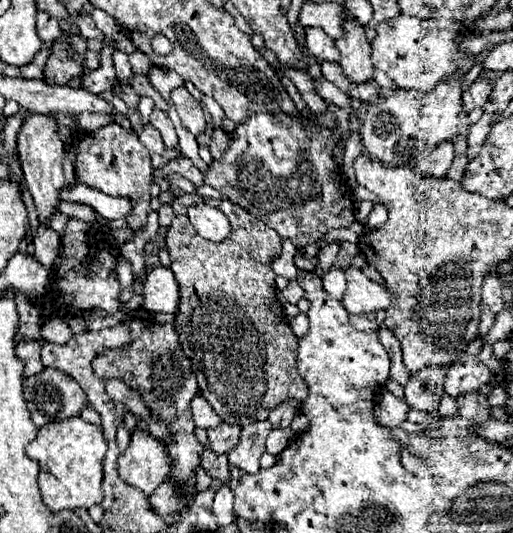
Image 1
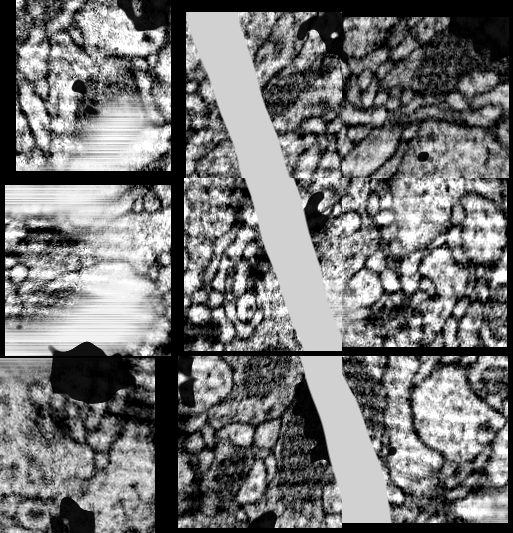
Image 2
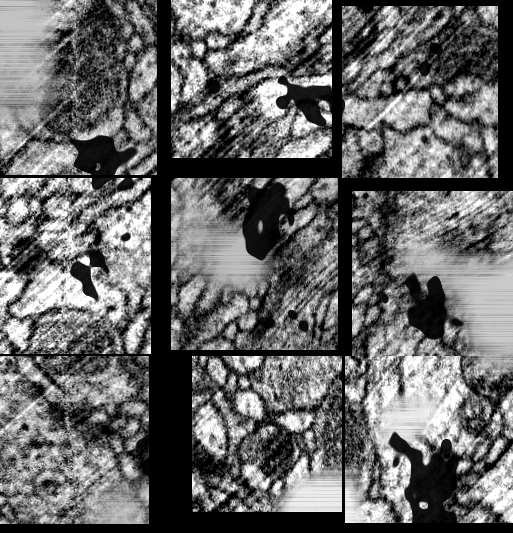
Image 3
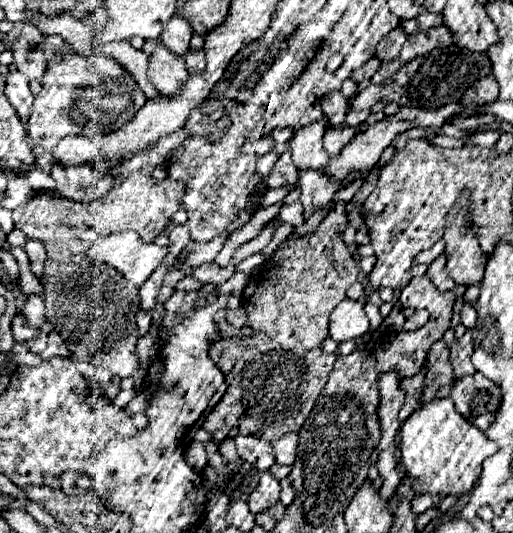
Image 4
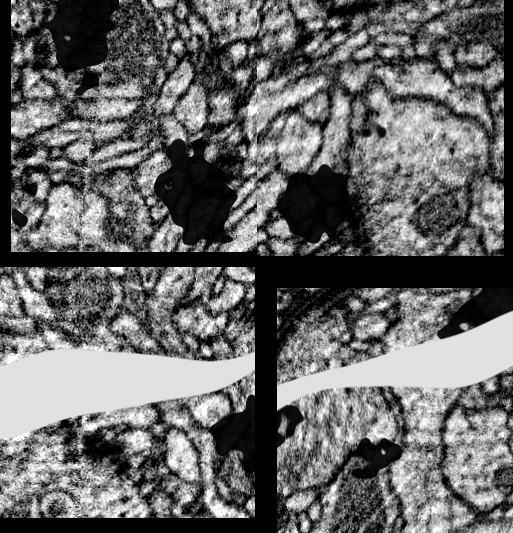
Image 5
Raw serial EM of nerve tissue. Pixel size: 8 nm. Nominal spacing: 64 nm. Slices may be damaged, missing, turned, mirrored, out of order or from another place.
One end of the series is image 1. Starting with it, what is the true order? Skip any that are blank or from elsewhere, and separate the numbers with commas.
1, 4, 2, 3, 5

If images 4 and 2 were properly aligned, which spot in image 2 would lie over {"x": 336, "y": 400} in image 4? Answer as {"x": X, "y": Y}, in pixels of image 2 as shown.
{"x": 348, "y": 361}

